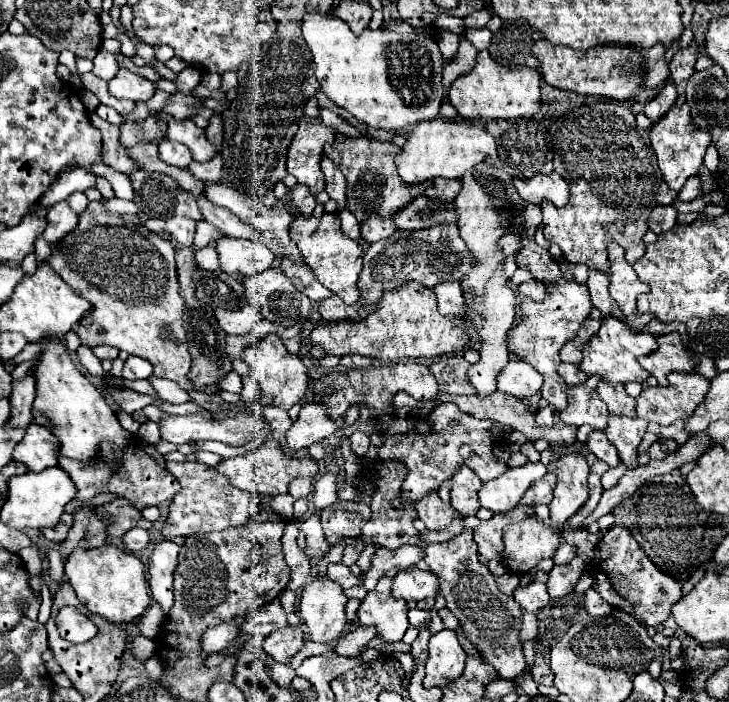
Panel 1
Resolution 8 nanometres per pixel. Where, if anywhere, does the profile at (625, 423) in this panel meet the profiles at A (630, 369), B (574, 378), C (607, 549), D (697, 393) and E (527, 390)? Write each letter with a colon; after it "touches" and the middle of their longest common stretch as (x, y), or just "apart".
A: apart
B: apart
C: apart
D: touches (642, 418)
E: apart

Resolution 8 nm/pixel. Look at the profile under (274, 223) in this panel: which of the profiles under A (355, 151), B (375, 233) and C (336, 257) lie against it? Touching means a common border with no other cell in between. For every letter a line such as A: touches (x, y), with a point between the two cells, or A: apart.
A: apart
B: apart
C: touches (292, 240)

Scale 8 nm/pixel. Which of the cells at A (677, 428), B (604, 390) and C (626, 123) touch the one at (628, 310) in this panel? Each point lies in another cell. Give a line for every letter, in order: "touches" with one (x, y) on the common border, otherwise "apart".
A: apart
B: apart
C: touches (624, 255)

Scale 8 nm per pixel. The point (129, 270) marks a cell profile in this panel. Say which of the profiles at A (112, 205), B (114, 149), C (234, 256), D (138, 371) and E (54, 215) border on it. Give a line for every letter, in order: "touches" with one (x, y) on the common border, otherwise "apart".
A: touches (109, 210)
B: apart
C: apart
D: touches (147, 359)
E: touches (67, 234)

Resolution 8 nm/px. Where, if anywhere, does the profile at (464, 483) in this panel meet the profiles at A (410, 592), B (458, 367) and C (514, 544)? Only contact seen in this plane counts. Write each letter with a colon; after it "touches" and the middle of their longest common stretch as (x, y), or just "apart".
A: apart
B: apart
C: apart

